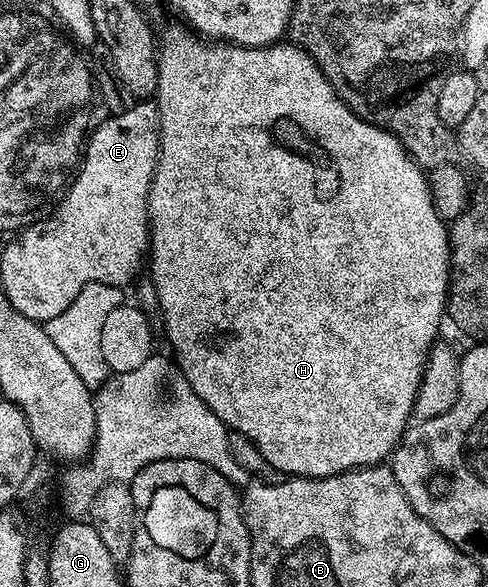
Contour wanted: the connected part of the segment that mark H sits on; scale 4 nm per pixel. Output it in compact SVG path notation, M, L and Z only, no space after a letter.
M187 26L172 27L164 35L158 47L157 89L154 92L154 102L160 113L160 159L156 163L156 172L152 178L152 188L148 194L148 225L150 228L150 267L152 263L152 278L150 283L156 289L158 311L164 314L164 331L168 334L168 343L176 354L175 366L179 374L190 381L192 392L228 427L229 432L242 433L262 453L265 464L273 467L284 477L299 477L301 479L325 479L331 475L341 475L346 469L375 467L378 461L384 461L400 446L400 438L410 426L413 418L412 410L418 393L418 385L422 381L424 366L428 360L428 350L437 342L440 322L445 322L448 305L448 285L452 270L452 245L448 242L449 224L436 211L432 194L428 188L428 176L425 168L419 167L408 150L400 144L396 135L375 127L360 119L338 97L338 93L330 85L322 69L308 54L291 41L271 43L269 47L240 47L236 43L223 41L202 41L201 36Z

